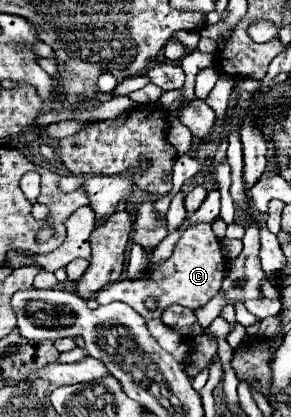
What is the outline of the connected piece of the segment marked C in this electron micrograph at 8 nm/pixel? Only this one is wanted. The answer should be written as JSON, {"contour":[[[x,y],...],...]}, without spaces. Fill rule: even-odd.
{"contour":[[[190,224],[180,234],[170,260],[152,264],[150,268],[146,268],[142,278],[120,280],[120,282],[104,288],[102,292],[98,292],[96,302],[99,305],[107,305],[114,301],[124,302],[148,321],[160,318],[162,312],[172,304],[180,304],[190,310],[202,308],[212,296],[218,294],[224,274],[226,274],[226,258],[220,250],[220,240],[212,232],[212,226],[210,224]],[[148,296],[154,296],[158,300],[158,308],[154,311],[149,311],[145,306],[144,300]]]}

